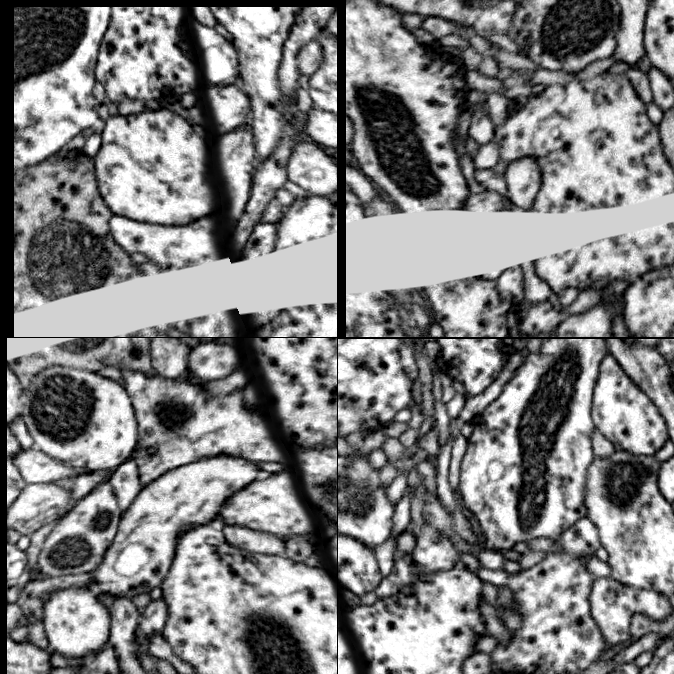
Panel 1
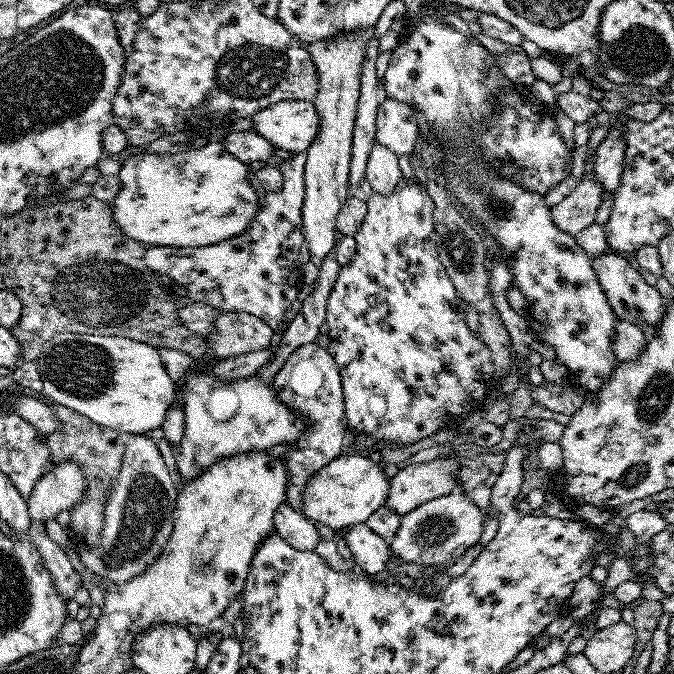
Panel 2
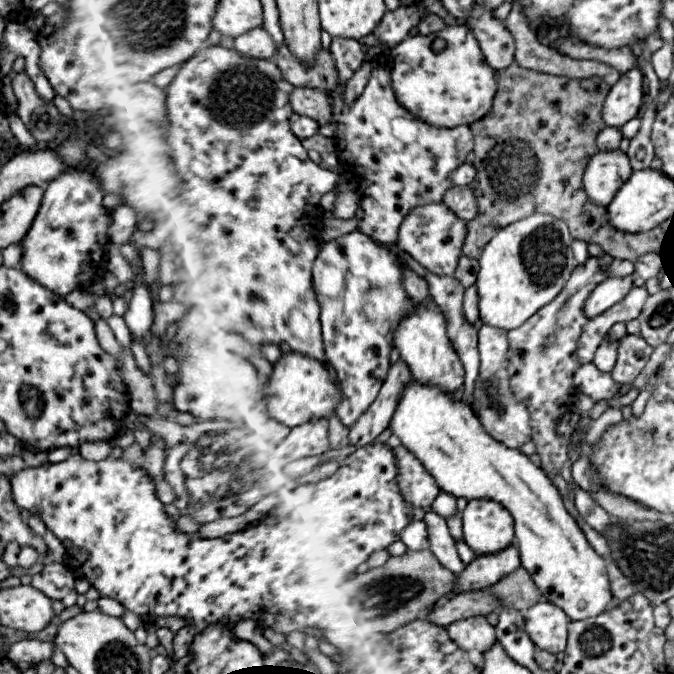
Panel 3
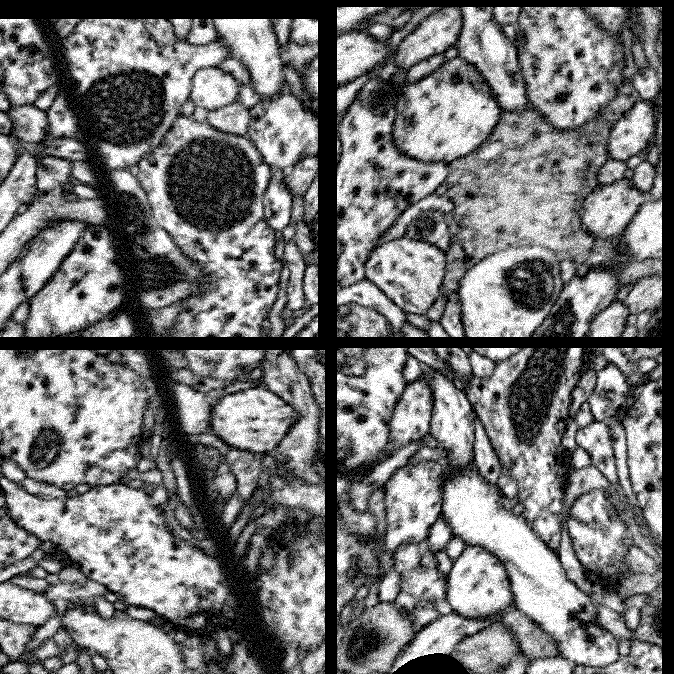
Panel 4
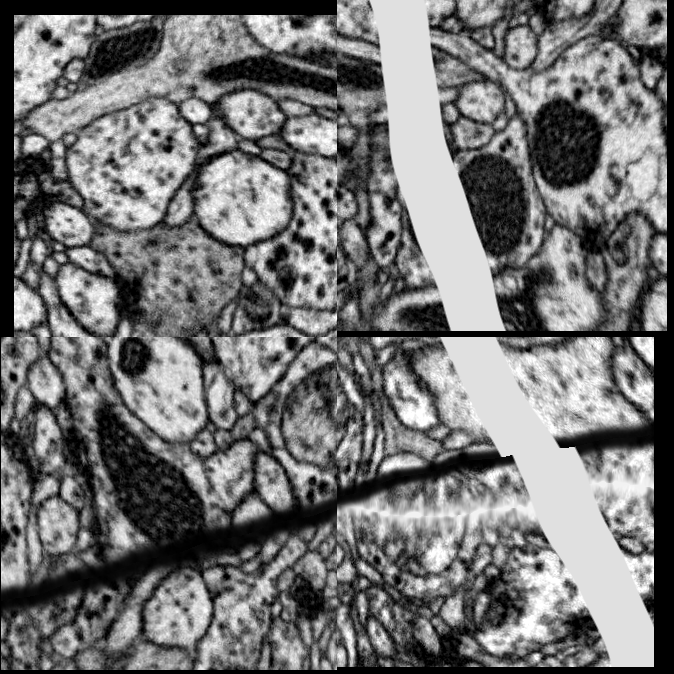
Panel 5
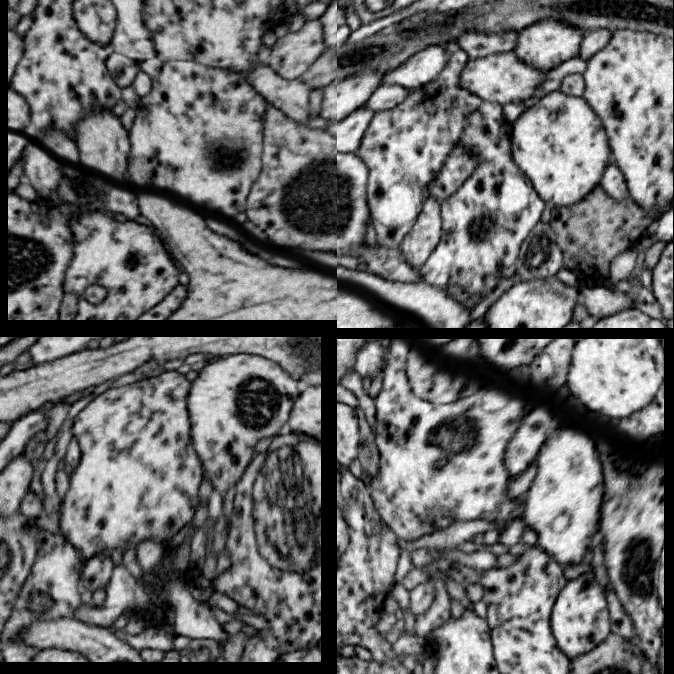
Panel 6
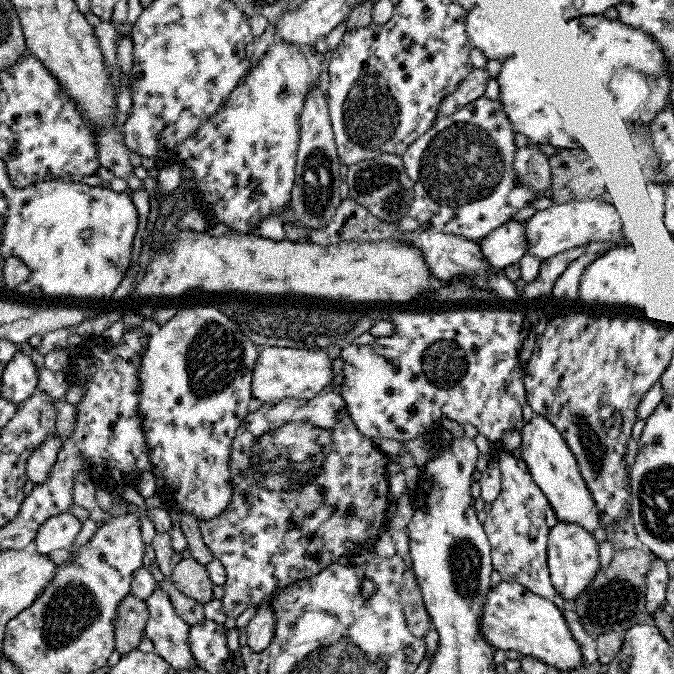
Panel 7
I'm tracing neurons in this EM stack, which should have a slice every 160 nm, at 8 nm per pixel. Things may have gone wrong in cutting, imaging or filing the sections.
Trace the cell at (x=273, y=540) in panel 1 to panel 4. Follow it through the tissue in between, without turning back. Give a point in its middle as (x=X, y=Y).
(x=412, y=420)

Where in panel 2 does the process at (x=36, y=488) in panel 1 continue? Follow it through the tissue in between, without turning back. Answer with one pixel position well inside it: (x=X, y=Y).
(x=54, y=492)

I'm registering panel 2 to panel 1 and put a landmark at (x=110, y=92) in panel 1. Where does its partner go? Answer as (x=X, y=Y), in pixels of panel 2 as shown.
(x=134, y=138)

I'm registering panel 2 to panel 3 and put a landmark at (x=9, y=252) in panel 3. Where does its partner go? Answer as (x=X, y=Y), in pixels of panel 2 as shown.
(x=647, y=347)

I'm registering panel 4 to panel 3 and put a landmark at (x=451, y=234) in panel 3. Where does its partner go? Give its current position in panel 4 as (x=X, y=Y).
(x=415, y=269)

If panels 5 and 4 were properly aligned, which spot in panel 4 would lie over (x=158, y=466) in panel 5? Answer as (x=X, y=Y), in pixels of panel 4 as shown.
(x=519, y=383)

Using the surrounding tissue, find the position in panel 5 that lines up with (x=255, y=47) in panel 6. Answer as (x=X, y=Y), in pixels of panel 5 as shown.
(x=549, y=27)

